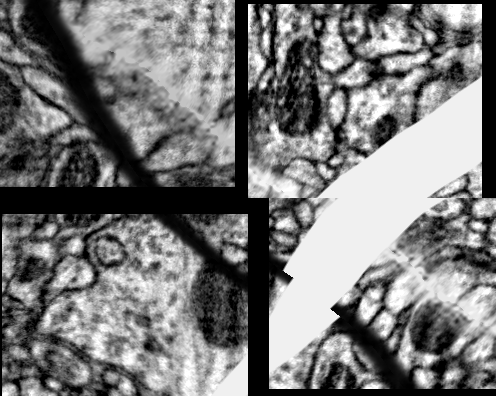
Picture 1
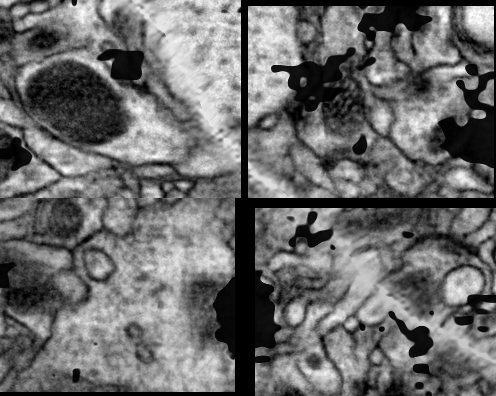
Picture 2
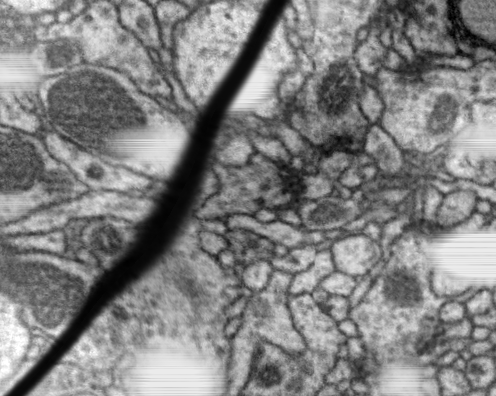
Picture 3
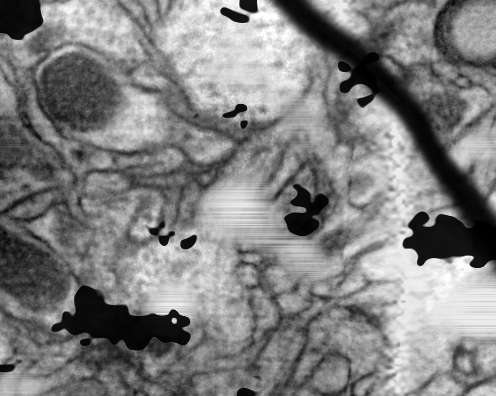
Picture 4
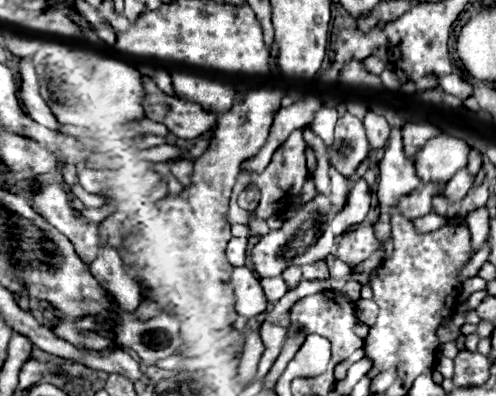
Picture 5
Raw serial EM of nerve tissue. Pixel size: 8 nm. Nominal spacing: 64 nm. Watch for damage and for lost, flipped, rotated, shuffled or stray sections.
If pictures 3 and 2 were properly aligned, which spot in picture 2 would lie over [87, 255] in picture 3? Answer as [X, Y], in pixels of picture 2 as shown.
[53, 237]

